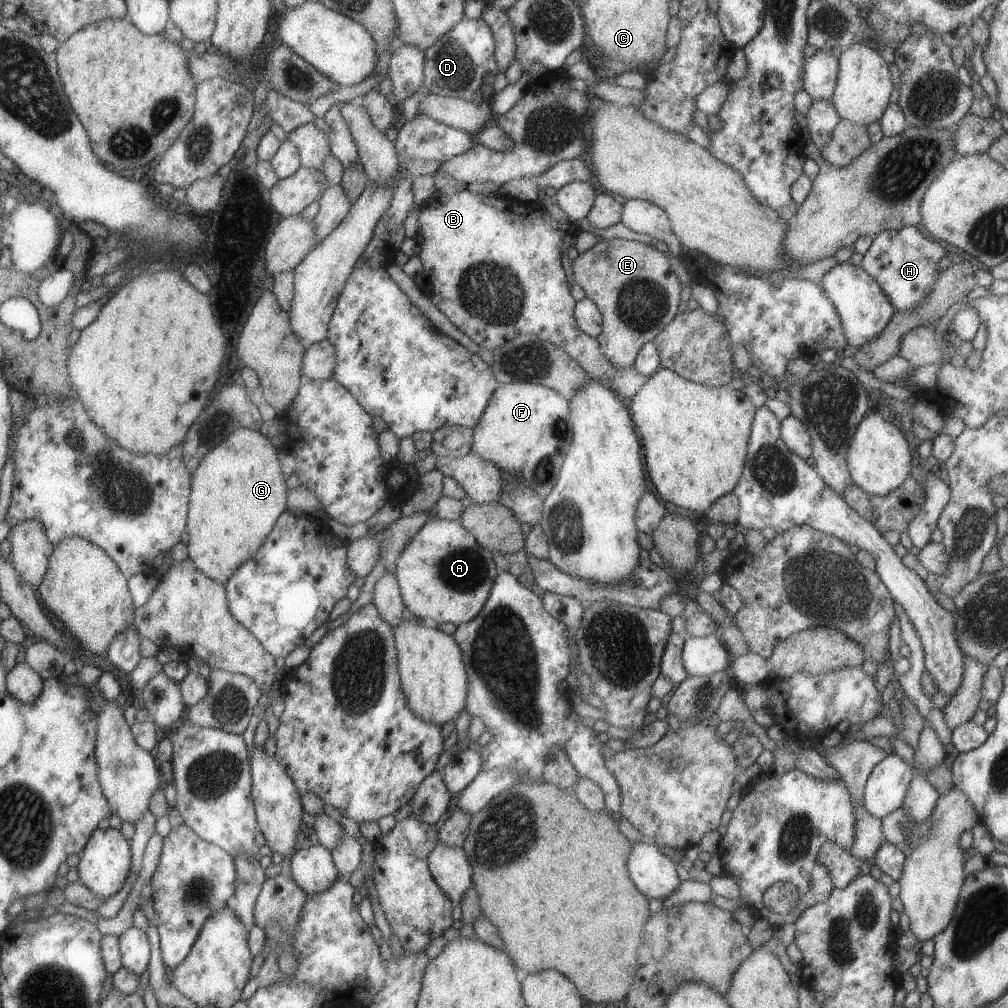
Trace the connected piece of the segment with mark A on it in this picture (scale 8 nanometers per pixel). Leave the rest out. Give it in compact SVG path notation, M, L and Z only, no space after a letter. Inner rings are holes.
M436 518L408 543L398 558L395 575L406 611L429 623L450 622L458 626L480 614L499 571L493 552L482 548L460 520Z

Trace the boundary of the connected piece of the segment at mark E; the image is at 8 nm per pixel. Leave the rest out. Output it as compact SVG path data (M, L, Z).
M621 237L600 239L595 245L584 247L573 260L575 282L581 286L585 296L596 303L603 316L602 332L596 337L602 352L616 365L616 368L628 368L635 363L640 349L655 338L674 320L680 308L680 292L683 285L678 276L670 269L672 264L667 253L652 245L631 241Z

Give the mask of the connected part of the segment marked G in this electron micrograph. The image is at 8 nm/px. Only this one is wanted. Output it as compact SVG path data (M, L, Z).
M237 428L204 456L192 475L187 546L189 557L208 578L225 585L240 566L257 554L275 522L287 510L286 476L280 467L278 453L272 441L260 431Z

